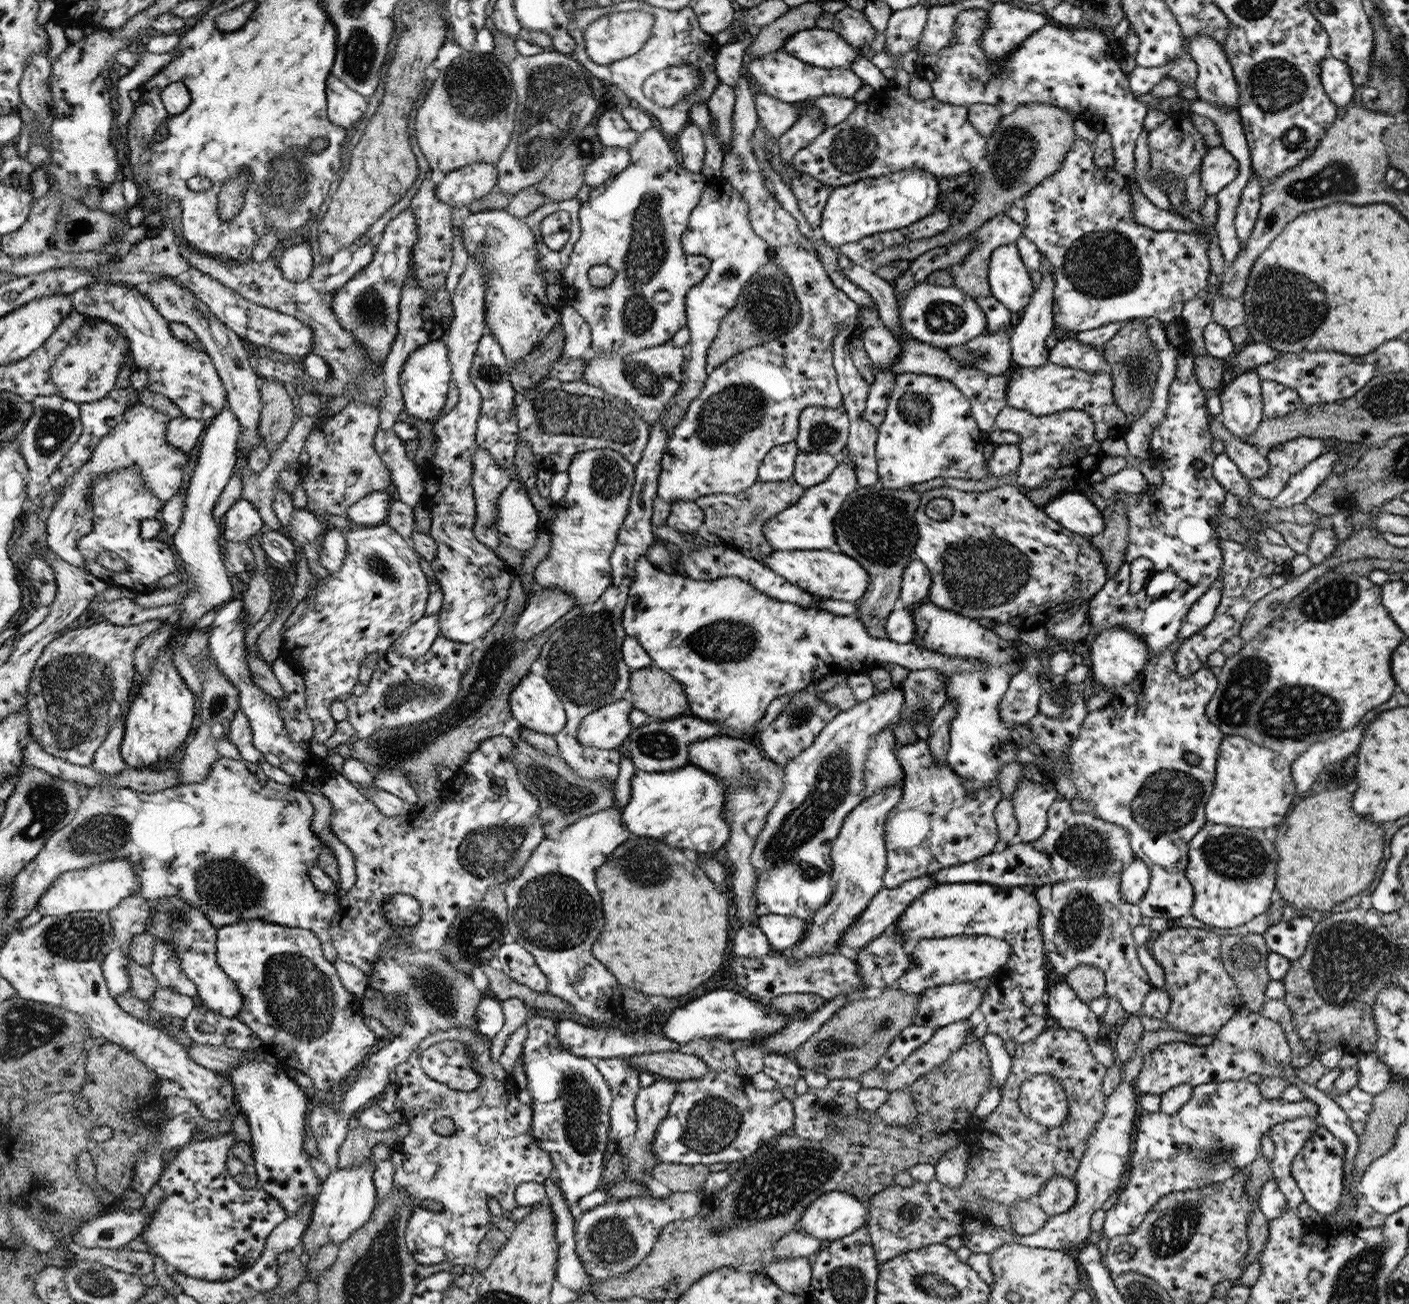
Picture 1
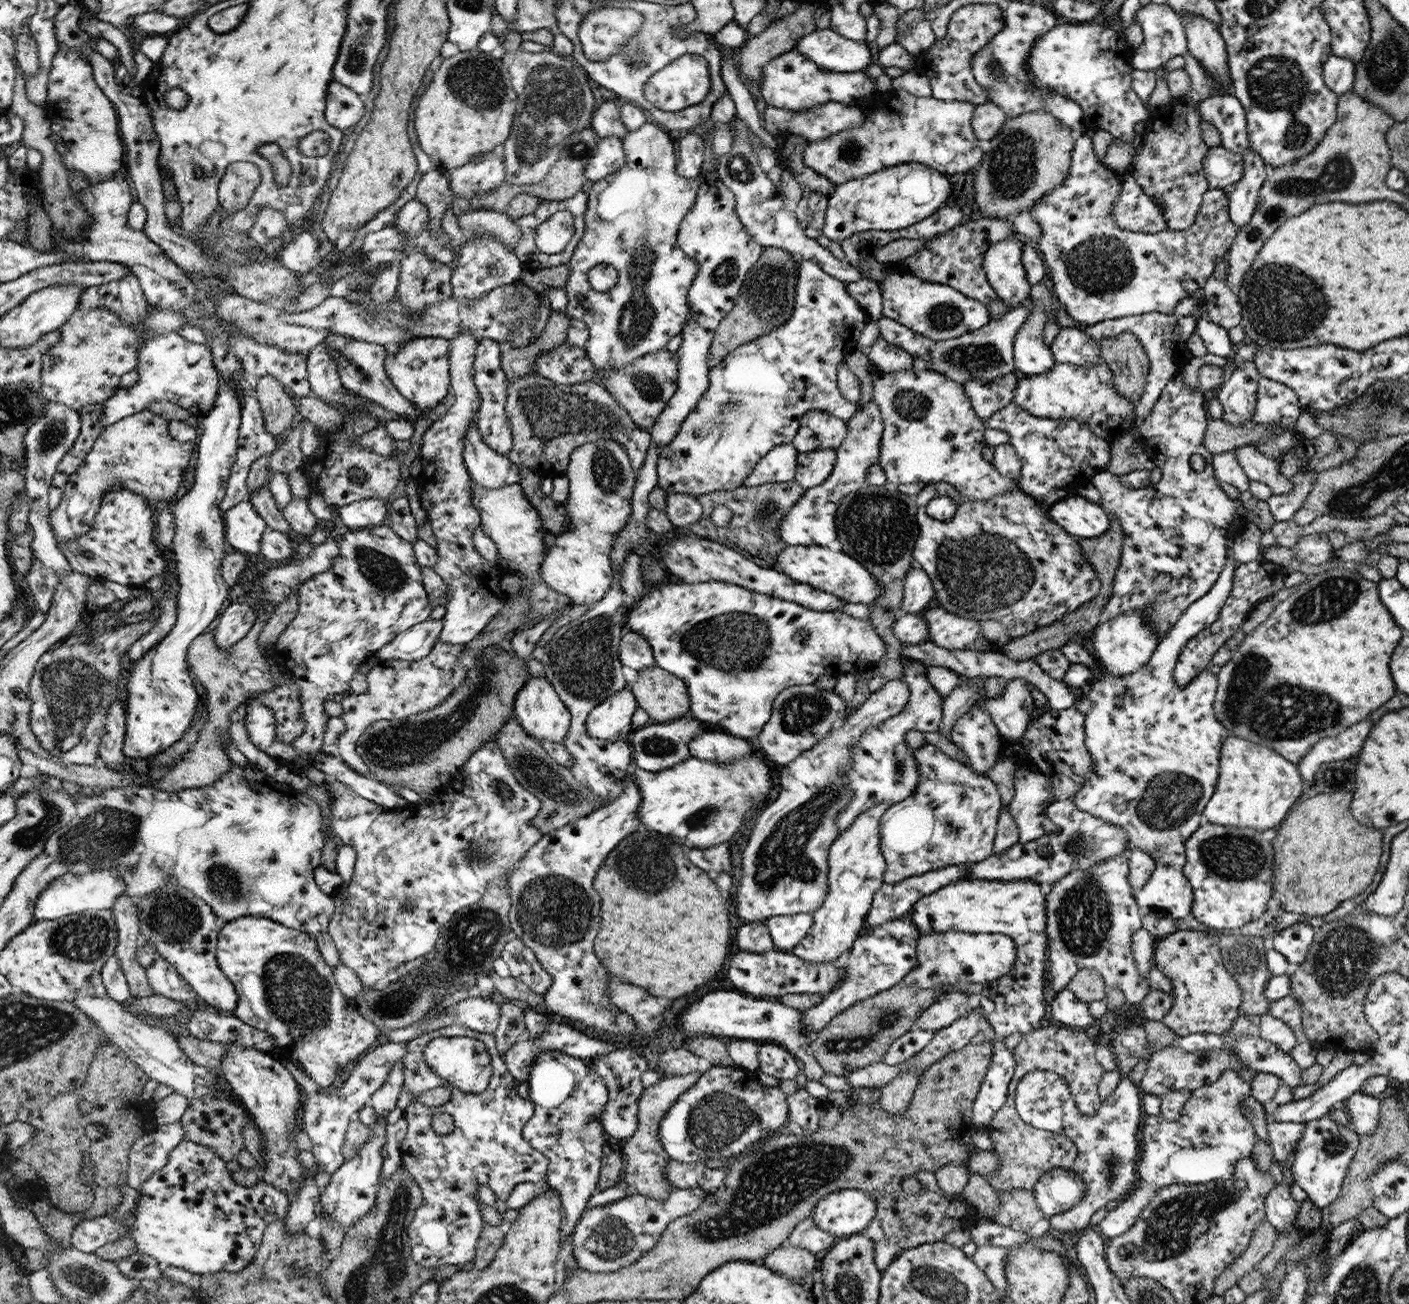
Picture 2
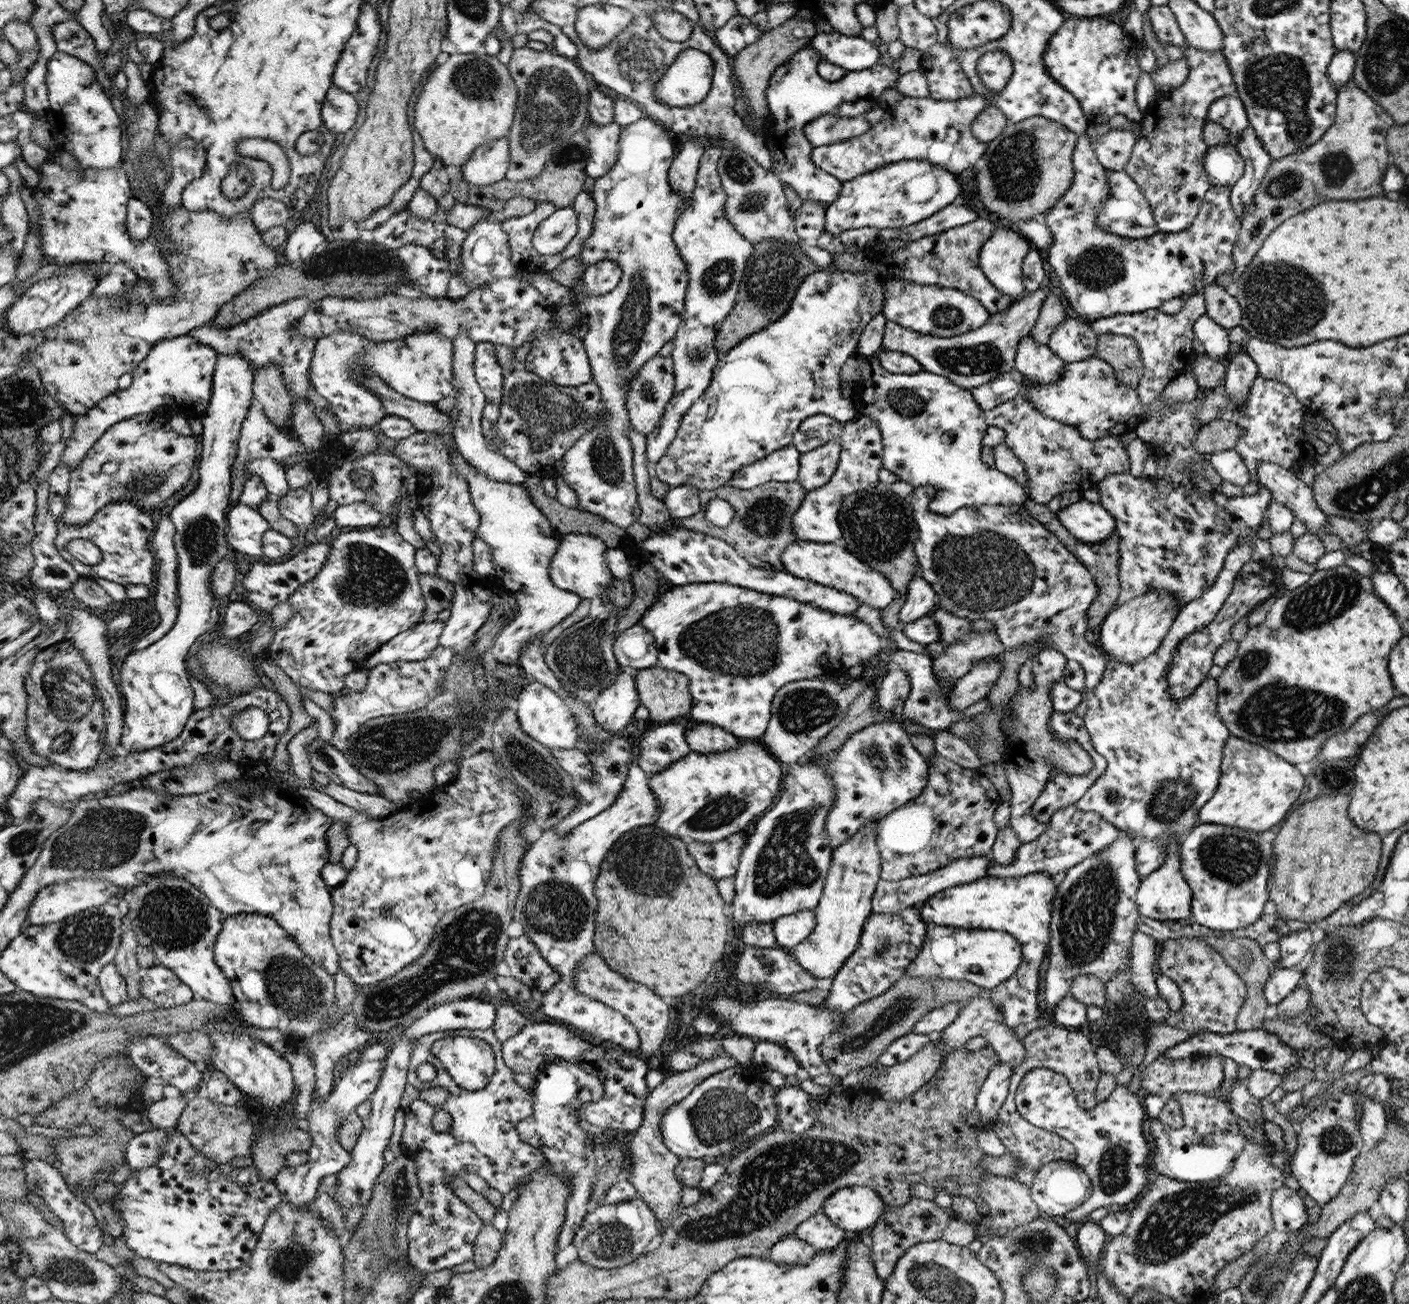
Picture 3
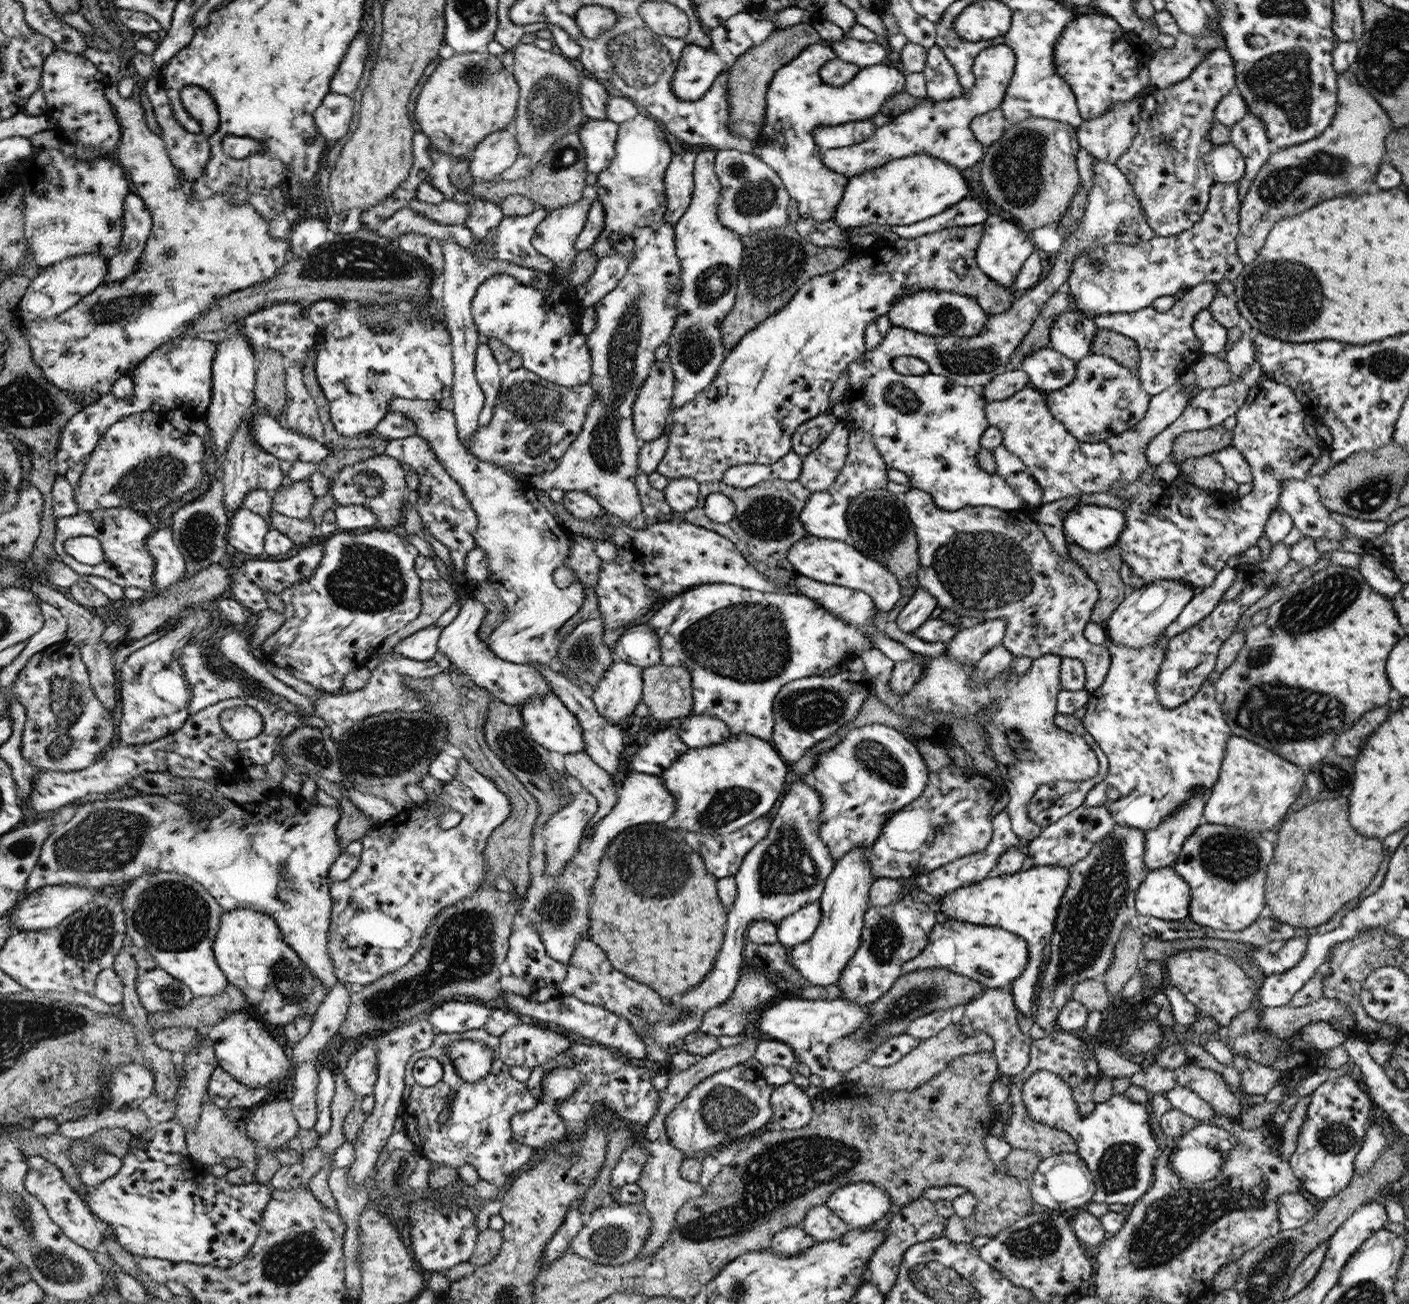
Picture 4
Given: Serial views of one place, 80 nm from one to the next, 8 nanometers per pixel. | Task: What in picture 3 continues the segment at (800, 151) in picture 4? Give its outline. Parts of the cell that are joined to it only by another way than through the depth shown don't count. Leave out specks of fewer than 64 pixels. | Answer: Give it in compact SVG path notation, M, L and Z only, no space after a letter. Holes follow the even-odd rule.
M808 44L776 68L766 90L767 106L773 121L770 129L765 130L764 136L773 158L773 172L800 195L802 203L817 200L826 212L840 195L844 183L814 164L814 147L804 134L805 124L826 114L836 114L840 118L864 116L864 113L880 104L879 98L884 90L898 86L900 75L898 70L876 63L874 67L864 71L848 72L848 76L835 83L818 75L820 61L817 49Z

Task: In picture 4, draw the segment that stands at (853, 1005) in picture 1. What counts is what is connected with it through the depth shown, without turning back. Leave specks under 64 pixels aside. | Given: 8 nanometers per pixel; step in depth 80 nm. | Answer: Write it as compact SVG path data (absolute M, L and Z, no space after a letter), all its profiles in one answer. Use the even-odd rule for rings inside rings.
M925 968L902 974L890 991L885 992L873 1003L867 1004L869 1019L861 1024L862 1028L858 1028L852 1036L846 1036L844 1040L833 1043L829 1050L830 1065L840 1073L848 1073L861 1063L865 1063L870 1053L874 1053L882 1041L906 1033L906 1029L914 1019L950 1007L959 1011L985 990L983 984L947 968Z

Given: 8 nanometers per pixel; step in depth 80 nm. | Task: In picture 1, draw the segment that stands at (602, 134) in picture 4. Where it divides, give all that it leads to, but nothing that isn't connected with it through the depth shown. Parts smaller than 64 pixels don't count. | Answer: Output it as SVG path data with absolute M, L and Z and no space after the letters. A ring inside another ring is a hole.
M601 147L597 158L592 160L589 166L585 168L584 182L590 188L601 186L613 176L621 174L631 161L632 157L624 149Z

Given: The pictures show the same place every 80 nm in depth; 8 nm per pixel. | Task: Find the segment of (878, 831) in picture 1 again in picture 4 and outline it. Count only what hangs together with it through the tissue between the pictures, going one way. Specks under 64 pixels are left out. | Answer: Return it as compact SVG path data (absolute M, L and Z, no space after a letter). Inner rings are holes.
M870 847L854 848L849 854L836 860L833 872L826 880L826 887L818 900L821 919L814 934L803 942L791 948L793 965L807 980L808 984L816 986L828 986L837 984L842 978L842 972L849 964L849 960L856 954L861 946L864 935L865 914L871 904L869 894L873 883L873 868L866 860Z

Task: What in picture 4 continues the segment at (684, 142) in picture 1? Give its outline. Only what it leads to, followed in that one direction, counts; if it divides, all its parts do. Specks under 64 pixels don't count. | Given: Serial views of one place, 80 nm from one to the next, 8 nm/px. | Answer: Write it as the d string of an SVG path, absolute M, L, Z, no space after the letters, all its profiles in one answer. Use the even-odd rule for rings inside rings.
M685 150L682 154L674 156L673 163L669 164L665 174L665 191L669 205L664 216L666 224L676 225L689 209L696 187L693 170L697 154L698 151Z

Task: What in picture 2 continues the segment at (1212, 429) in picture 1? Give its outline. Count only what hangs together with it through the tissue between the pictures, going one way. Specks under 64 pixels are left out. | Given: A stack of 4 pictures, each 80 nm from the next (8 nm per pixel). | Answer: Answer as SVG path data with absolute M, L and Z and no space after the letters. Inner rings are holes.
M1252 445L1238 447L1234 453L1250 481L1267 484L1274 495L1288 494L1293 489L1291 477L1279 471L1276 460L1268 458Z

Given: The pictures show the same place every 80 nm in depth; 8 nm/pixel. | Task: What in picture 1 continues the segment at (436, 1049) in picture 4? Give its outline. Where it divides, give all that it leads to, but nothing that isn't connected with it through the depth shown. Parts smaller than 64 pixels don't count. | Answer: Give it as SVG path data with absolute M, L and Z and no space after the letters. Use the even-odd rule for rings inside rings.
M448 1029L436 1035L426 1037L420 1042L410 1059L394 1069L397 1076L398 1099L402 1100L401 1114L404 1122L411 1127L409 1133L396 1144L392 1145L391 1160L394 1167L393 1186L403 1188L411 1202L413 1211L409 1216L408 1230L405 1232L405 1240L408 1242L408 1249L413 1259L425 1267L437 1265L441 1262L449 1262L453 1265L462 1266L474 1262L478 1252L480 1241L493 1227L491 1223L491 1210L489 1207L489 1196L495 1198L504 1210L512 1211L517 1207L514 1199L516 1188L522 1183L535 1182L543 1184L553 1174L553 1159L537 1143L531 1133L531 1122L533 1106L522 1104L518 1099L521 1091L517 1082L513 1080L510 1073L506 1072L500 1060L494 1063L491 1059L492 1042L482 1034L468 1029ZM444 1041L460 1041L466 1044L476 1057L478 1072L482 1075L482 1082L474 1092L460 1092L428 1077L425 1070L421 1068L421 1052L434 1043ZM430 1102L436 1102L440 1108L428 1108ZM446 1117L453 1121L456 1130L450 1136L440 1136L433 1129L433 1124L438 1118ZM424 1200L436 1200L443 1207L441 1212L434 1212L422 1207Z

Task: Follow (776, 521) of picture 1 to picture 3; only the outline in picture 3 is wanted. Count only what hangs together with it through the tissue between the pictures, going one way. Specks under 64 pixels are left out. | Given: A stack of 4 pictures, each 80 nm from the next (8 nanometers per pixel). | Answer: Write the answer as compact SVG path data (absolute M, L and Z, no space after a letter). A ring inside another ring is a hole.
M856 414L852 419L844 423L844 430L841 432L841 453L838 466L832 478L820 486L820 488L810 490L805 496L804 502L794 511L792 518L793 532L797 540L807 540L808 542L828 542L833 543L838 538L844 536L844 530L840 523L840 510L845 496L866 490L870 487L880 485L880 470L883 470L884 448L881 440L881 430L879 426L868 416Z

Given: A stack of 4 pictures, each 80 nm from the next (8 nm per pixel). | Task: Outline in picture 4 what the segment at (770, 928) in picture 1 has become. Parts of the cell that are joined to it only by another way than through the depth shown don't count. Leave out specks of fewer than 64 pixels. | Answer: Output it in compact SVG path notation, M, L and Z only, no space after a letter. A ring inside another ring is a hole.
M819 902L802 907L800 911L777 923L777 939L787 948L806 942L817 929L821 919Z

